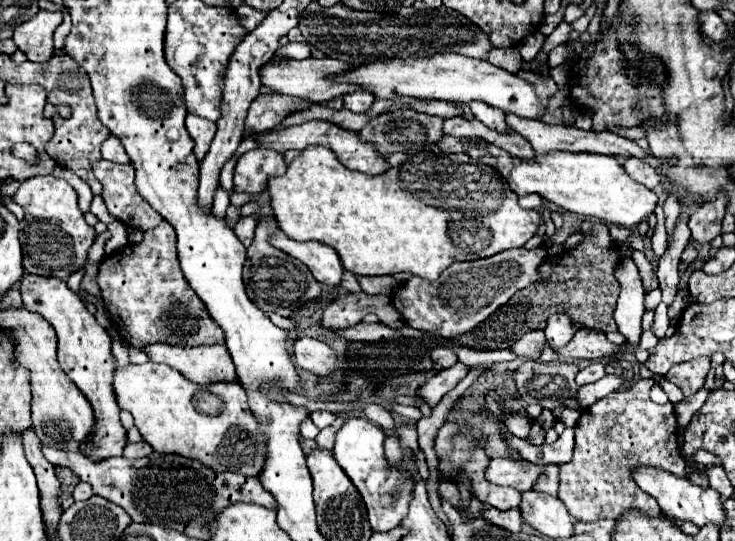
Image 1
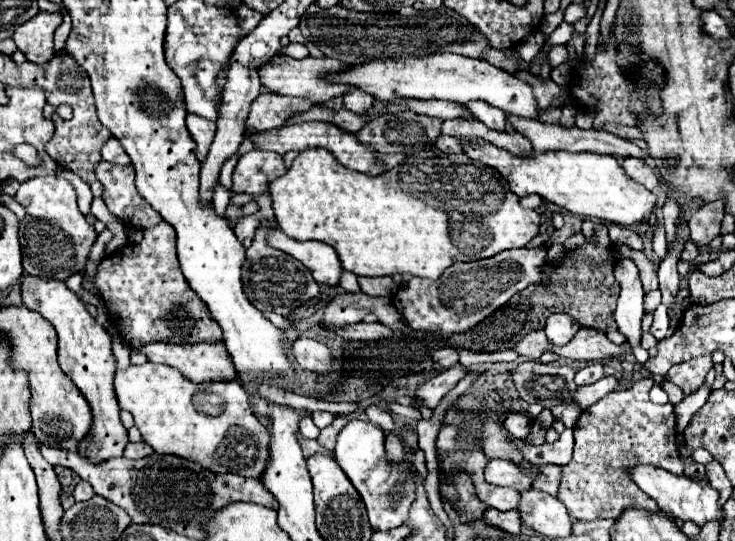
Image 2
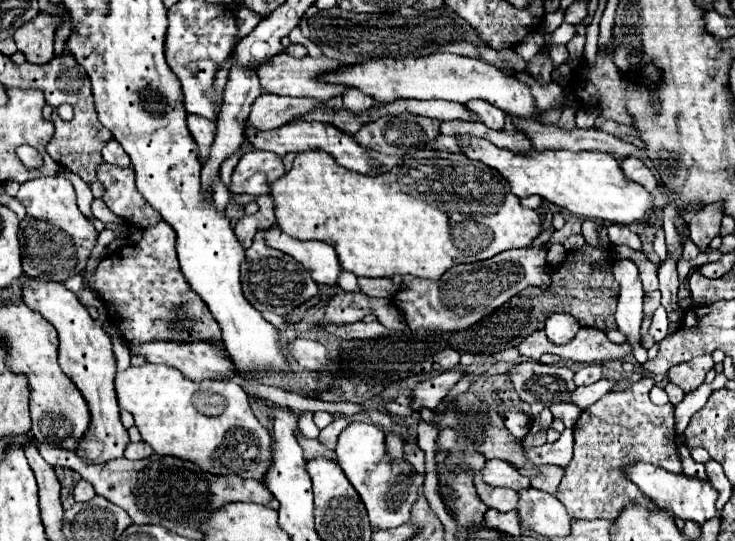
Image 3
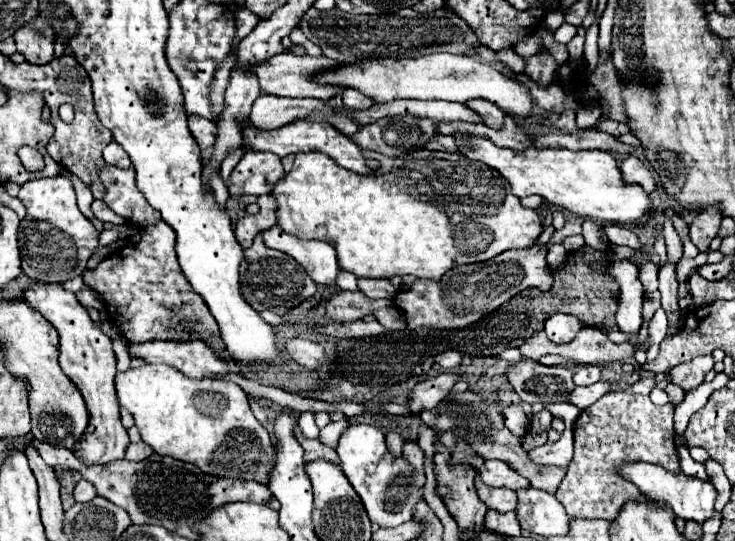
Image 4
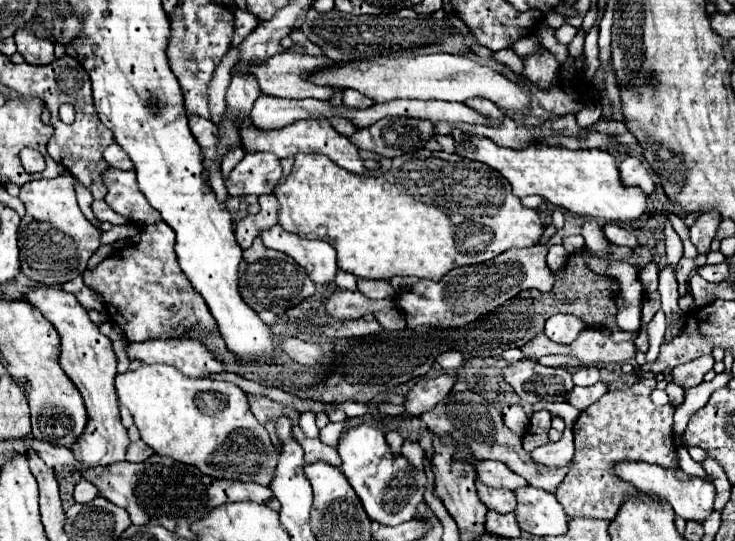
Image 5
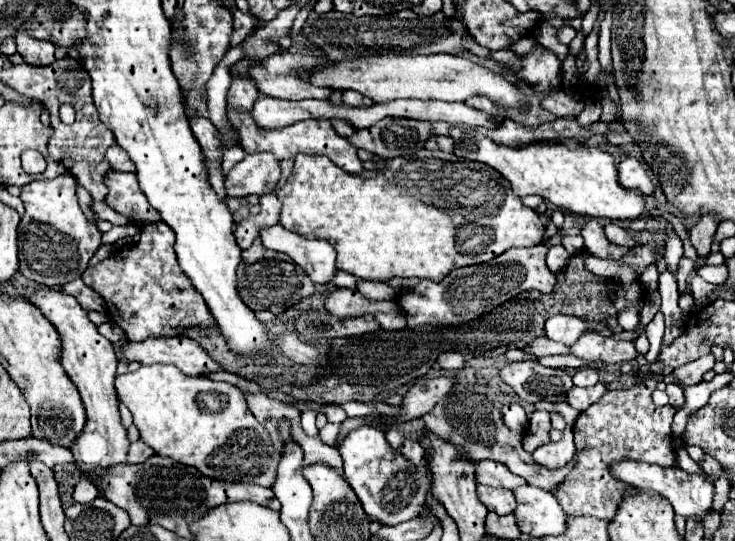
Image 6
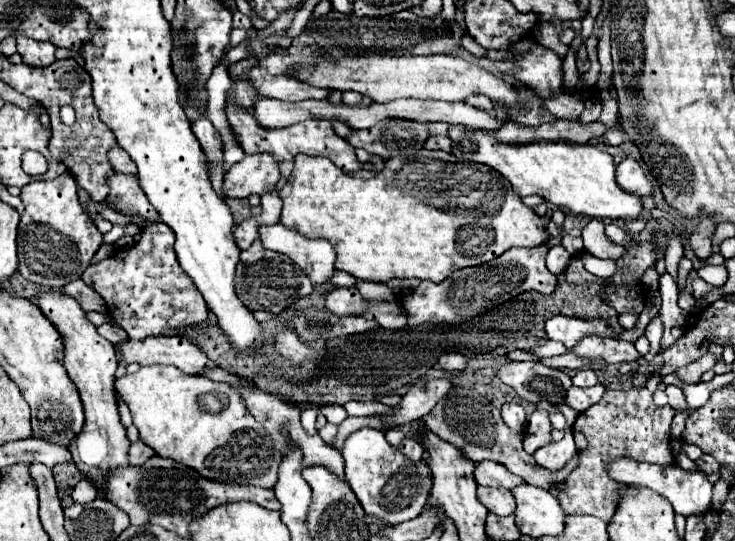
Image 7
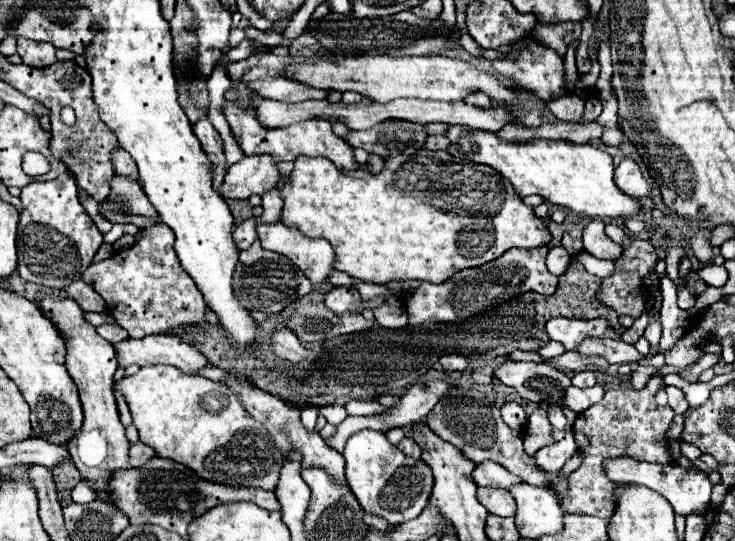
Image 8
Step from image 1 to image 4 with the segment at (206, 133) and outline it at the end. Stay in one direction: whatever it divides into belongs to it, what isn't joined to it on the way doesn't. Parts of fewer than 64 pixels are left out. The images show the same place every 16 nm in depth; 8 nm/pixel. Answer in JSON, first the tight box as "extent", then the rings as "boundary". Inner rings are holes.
{"extent":[188,116,216,164],"boundary":[[[188,116],[188,126],[200,146],[202,162],[208,164],[208,156],[212,156],[212,144],[216,140],[216,124],[212,120],[204,120],[200,116]]]}

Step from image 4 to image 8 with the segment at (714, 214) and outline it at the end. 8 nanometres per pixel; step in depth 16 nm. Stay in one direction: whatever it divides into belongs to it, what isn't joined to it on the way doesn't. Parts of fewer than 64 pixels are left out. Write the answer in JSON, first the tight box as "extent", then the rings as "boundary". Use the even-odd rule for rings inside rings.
{"extent":[692,228,714,266],"boundary":[[[698,228],[696,236],[692,240],[692,252],[694,252],[696,260],[700,262],[700,266],[712,266],[712,260],[714,260],[714,252],[706,238],[706,234],[710,234],[710,232],[712,232],[712,228]]]}

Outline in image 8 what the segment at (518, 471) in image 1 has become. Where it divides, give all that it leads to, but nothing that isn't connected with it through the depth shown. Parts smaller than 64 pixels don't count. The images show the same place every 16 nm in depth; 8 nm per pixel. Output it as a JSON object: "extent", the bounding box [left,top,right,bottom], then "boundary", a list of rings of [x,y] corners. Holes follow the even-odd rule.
{"extent":[472,462,520,488],"boundary":[[[482,462],[474,468],[472,482],[490,488],[510,488],[514,484],[520,484],[520,478],[496,462]]]}

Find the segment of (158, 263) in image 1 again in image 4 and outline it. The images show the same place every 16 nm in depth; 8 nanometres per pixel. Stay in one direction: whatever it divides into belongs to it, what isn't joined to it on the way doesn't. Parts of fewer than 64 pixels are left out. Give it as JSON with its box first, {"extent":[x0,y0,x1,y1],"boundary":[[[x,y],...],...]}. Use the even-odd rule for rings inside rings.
{"extent":[84,222,220,342],"boundary":[[[166,222],[142,228],[138,244],[126,244],[110,258],[104,258],[94,270],[86,270],[84,282],[104,298],[108,318],[122,330],[128,342],[196,340],[220,334],[208,306],[184,280],[174,252],[174,230]]]}

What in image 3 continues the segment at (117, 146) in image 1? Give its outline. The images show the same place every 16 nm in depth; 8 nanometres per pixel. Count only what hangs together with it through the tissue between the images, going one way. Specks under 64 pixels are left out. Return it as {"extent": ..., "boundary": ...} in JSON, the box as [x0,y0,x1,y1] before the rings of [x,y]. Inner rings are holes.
{"extent":[102,140,130,168],"boundary":[[[110,140],[104,150],[102,150],[102,156],[108,164],[114,164],[114,166],[120,166],[120,168],[128,168],[130,166],[130,158],[128,154],[124,152],[124,148],[120,148],[120,144],[116,144],[116,140]]]}

